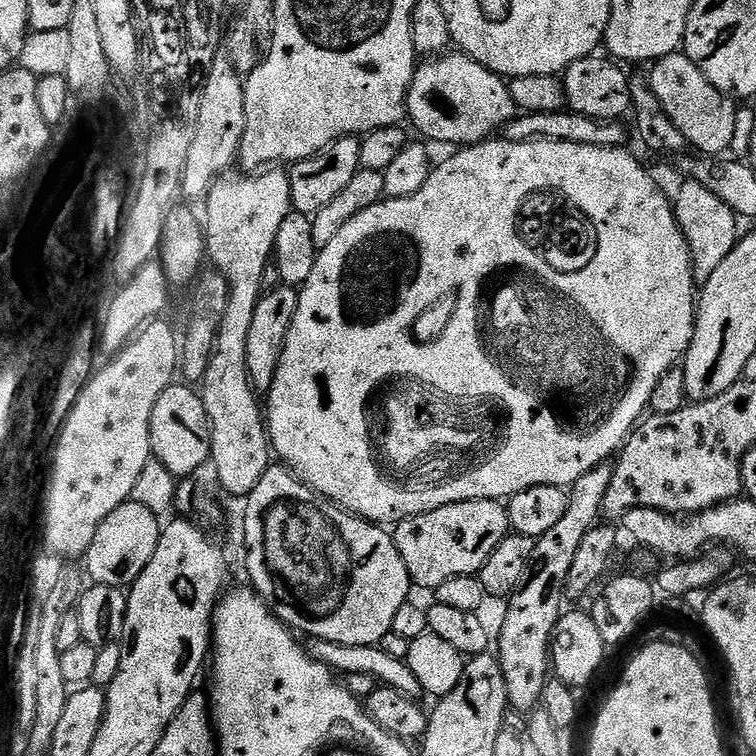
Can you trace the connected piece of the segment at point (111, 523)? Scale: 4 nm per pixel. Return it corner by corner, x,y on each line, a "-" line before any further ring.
129,500
128,503
118,506
118,510
114,510
114,514
110,514
106,522
102,522
102,526
98,526
94,542
90,542
90,550
82,558
87,579
92,584
127,589
138,578
138,574
146,570
146,562
154,558
154,550
158,550
161,527
161,517
146,510
146,506
138,506
138,502

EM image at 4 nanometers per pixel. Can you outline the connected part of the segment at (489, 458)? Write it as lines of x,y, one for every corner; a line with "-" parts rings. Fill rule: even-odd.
489,138
483,144
464,146
453,151
456,153
449,160
442,161
441,164
439,161
433,167
430,178
426,178
426,186
422,186
422,190
418,190
418,194
410,194
410,198
398,198
397,200
385,198
379,204
362,210
362,214
354,214
354,218
350,218
350,222
346,222
346,226
342,226
342,230
338,230
338,234
334,234
334,238
330,238
330,242
326,247
317,251
314,270
310,270
310,278
306,278
306,282
299,289
298,310
294,314
294,322
286,334
286,342
280,355
278,370
274,374
274,382
266,394
268,439
271,451
275,455
276,452
280,455
279,463
291,469
295,475
300,477
303,483
319,492
325,500
330,500
338,505
339,508
345,508
348,512
361,516
363,520
369,520
371,524
395,526
401,520
418,514
426,514
430,510
438,510
438,506
450,506
454,502
466,502
467,500
498,500
504,502
507,501
509,496
518,494
522,490
530,490
530,486
558,486
567,489
574,482
578,482
578,478
582,478
582,474
594,470
594,466
611,461
624,447
624,441
628,439
632,429
636,427
638,421
645,415
646,409
651,405
654,386
658,386
658,378
662,378
662,374
666,374
666,370
677,367
683,361
684,354
687,352
694,334
696,301
698,299
698,292
694,287
691,250
688,247
683,230
676,221
673,201
670,199
669,194
667,196
656,185
655,178
626,149
627,147
624,146
603,148
602,146
578,146
578,142
550,142
549,140
514,142
512,144
503,138
-
550,186
552,188
564,188
564,192
568,192
568,196
574,196
576,206
583,206
588,211
590,220
596,220
598,225
600,256
596,256
596,264
592,264
592,268
580,272
580,276
556,276
556,272
548,272
548,268
544,268
544,264
540,264
540,260
536,260
536,256
532,256
532,252
528,252
528,248
524,248
520,244
520,240
515,240
512,236
514,226
512,225
512,212
516,212
516,204
520,204
520,196
524,196
524,192
532,192
532,188
549,188
-
455,288
456,298
454,297
452,317
449,325
446,326
445,332
437,340
428,343
417,343
413,339
413,328
418,317
428,308
434,307
437,303
443,301
448,296
447,292
452,292
-
628,352
636,352
637,358
640,359
640,381
637,382
636,389
633,392
628,389

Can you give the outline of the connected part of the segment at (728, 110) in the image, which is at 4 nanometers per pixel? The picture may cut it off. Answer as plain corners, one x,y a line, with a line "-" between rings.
663,56
651,68
652,93
658,98
662,110
666,110
670,122
674,122
676,129
688,139
689,145
700,154
727,153
734,133
737,105
708,81
688,56

